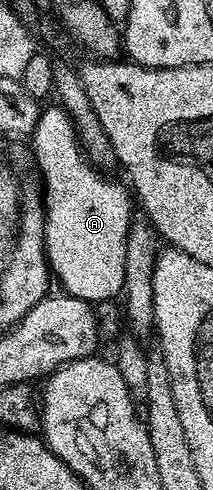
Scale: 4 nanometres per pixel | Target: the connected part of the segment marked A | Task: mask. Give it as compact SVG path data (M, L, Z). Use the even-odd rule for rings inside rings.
M59 104L41 108L38 125L34 127L30 138L32 153L36 156L36 165L44 176L44 253L48 256L48 268L51 276L60 280L60 285L69 297L77 297L89 303L119 298L124 291L126 279L126 239L128 228L134 216L134 201L129 190L124 189L108 175L97 169L84 155L79 141L76 140L76 128L65 109Z

